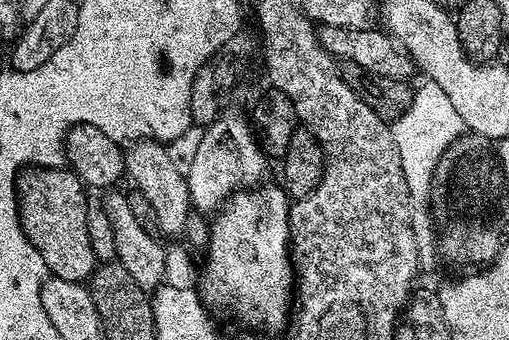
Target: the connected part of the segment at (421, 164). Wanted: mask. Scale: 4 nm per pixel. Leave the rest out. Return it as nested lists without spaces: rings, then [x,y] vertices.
[[[427,81],[424,84],[424,87],[414,88],[407,112],[390,124],[391,136],[401,157],[401,169],[411,190],[411,198],[415,201],[426,200],[430,196],[431,182],[441,157],[465,134],[461,116],[449,102],[449,96],[436,83]]]

